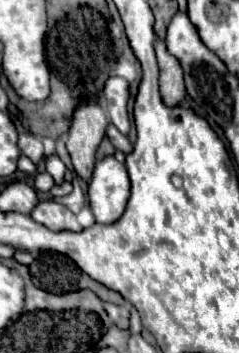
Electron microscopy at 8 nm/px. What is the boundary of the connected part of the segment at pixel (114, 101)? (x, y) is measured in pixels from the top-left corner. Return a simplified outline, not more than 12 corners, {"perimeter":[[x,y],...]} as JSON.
{"perimeter":[[111,76],[105,102],[111,122],[129,134],[129,82]]}

